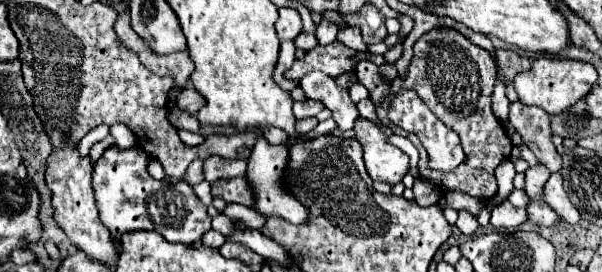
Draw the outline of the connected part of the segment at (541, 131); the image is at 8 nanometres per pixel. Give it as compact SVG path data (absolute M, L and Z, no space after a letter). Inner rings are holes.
M522 102L510 104L510 122L522 136L524 144L534 152L534 156L550 168L550 172L560 172L562 158L552 144L550 118L540 108L524 106Z

